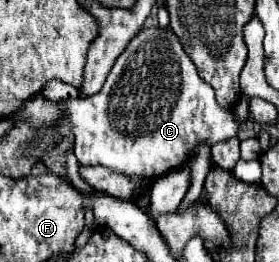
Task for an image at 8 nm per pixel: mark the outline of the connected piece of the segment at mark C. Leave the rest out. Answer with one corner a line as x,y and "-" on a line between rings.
159,27
141,29
141,33
129,41
97,95
67,101
49,101
43,95
35,95
31,101
23,103
23,109
17,113
17,117
25,117
31,125
49,125
53,121
65,119
71,123
75,135
75,157
81,165
103,165
123,175
137,175
147,179
155,179
169,171
181,169
185,163
189,163
197,145
215,145
219,141
227,141
229,137
235,137
239,129
233,119
233,111
219,107
213,87
199,77
175,33
171,33
171,29

